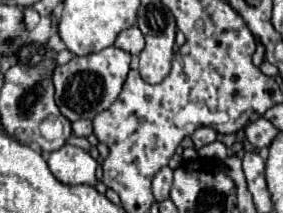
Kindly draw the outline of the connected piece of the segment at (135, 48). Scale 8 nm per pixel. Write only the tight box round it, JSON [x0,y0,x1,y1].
[115,26,145,58]

